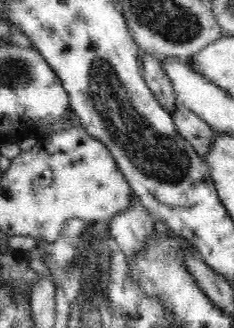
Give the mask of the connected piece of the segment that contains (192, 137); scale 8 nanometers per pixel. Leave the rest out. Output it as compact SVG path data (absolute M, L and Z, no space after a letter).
M177 105L171 113L174 119L175 129L204 158L213 143L214 131L211 126L204 122L198 114L182 105Z

